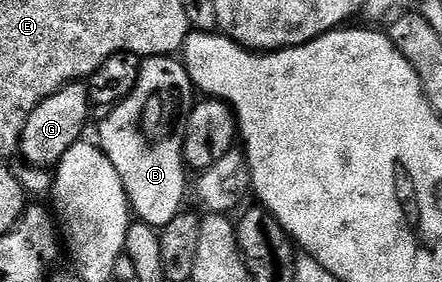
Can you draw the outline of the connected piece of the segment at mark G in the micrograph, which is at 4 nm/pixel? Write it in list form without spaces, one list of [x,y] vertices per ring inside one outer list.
[[[84,81],[70,82],[59,92],[47,96],[47,100],[43,100],[43,104],[39,104],[39,108],[27,116],[27,124],[21,133],[20,157],[25,157],[24,161],[30,166],[56,167],[63,156],[67,156],[69,149],[86,137],[85,125],[89,122],[89,110],[89,87]]]

